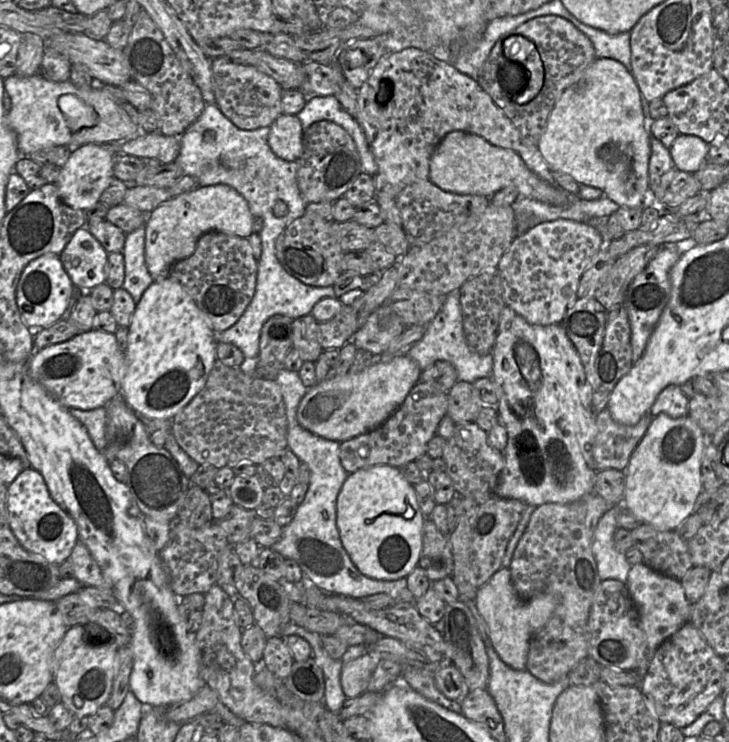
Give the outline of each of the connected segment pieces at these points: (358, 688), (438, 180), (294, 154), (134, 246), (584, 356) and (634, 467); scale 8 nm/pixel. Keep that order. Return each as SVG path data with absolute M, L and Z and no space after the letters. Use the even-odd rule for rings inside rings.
M365 654L343 664L341 687L347 698L353 698L366 691L369 679L380 660Z
M452 131L448 133L435 149L430 160L429 179L444 191L459 195L480 195L491 198L500 190L515 186L519 194L525 198L538 200L553 206L567 206L574 196L565 190L553 187L533 173L514 151L492 145L479 135L464 131Z
M281 113L270 125L268 144L277 157L297 161L303 152L303 134L297 115Z
M145 225L126 234L123 250L125 276L124 288L137 304L144 291L153 283L145 262Z
M642 245L616 259L594 290L577 299L560 323L581 359L592 388L592 410L598 415L608 407L610 395L619 380L633 366L631 329L625 307L628 287L656 255L660 246Z
M660 413L652 417L626 468L623 505L640 524L648 524L658 531L676 530L694 512L702 491L701 461L707 438L689 415L671 418L665 413Z

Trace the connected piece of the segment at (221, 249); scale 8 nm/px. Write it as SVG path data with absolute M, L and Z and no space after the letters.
M218 231L204 233L194 253L175 262L170 276L189 294L215 332L233 326L251 302L257 282L258 262L247 238Z

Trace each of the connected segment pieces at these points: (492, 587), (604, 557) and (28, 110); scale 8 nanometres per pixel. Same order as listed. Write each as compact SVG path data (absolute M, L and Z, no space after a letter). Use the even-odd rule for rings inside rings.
M501 567L477 589L475 604L487 624L491 644L500 659L515 670L526 670L530 639L547 623L559 604L559 597L542 594L529 601L522 601L512 584L509 567Z
M612 506L598 521L593 536L592 552L601 581L615 579L626 583L632 565L626 560L625 554L619 552L614 545L619 506Z
M13 74L3 80L3 86L11 99L6 122L16 134L17 147L23 156L59 146L78 148L85 144L122 143L142 133L113 96L96 83L89 87L77 87L71 80L53 82L40 74Z

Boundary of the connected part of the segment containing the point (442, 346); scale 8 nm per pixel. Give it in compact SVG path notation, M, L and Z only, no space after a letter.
M454 290L446 295L441 310L429 322L424 336L408 351L407 355L418 364L422 371L439 360L450 362L457 371L458 381L472 384L480 378L492 378L493 355L480 355L472 351L466 342L459 290Z

